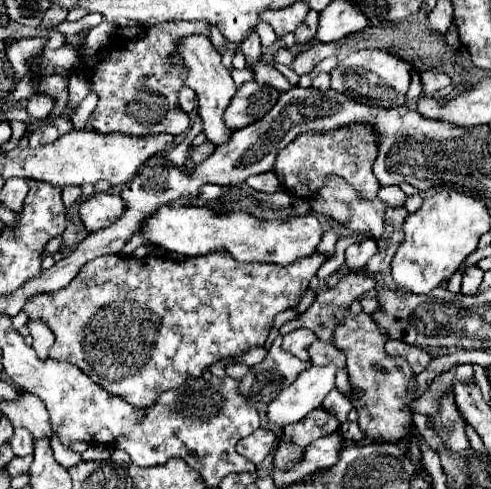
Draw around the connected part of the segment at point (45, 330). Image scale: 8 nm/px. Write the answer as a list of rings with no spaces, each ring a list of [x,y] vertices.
[[[29,318],[29,322],[27,322],[27,328],[29,328],[31,336],[33,336],[33,344],[31,344],[31,346],[35,348],[37,356],[39,356],[39,358],[47,358],[47,352],[49,352],[49,348],[51,348],[53,342],[55,342],[53,332],[49,330],[49,326],[47,326],[45,322],[31,320],[31,318]]]

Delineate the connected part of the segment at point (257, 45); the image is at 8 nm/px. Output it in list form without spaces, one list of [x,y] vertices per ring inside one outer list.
[[[251,32],[243,42],[241,42],[241,48],[243,48],[243,54],[247,58],[247,64],[257,60],[261,56],[261,42],[259,42],[259,34],[257,32]]]

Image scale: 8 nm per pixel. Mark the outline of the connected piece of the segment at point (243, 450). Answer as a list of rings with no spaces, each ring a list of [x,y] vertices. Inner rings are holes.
[[[255,430],[253,434],[249,434],[247,438],[241,438],[241,442],[237,442],[237,454],[241,454],[243,458],[247,458],[253,464],[261,464],[265,460],[265,456],[271,454],[273,446],[277,444],[277,438],[271,430]]]

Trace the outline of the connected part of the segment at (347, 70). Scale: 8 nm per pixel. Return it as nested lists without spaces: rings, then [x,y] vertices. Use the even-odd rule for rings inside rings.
[[[359,50],[349,54],[331,70],[331,88],[367,106],[395,108],[405,104],[405,94],[409,90],[413,66],[385,50]]]

